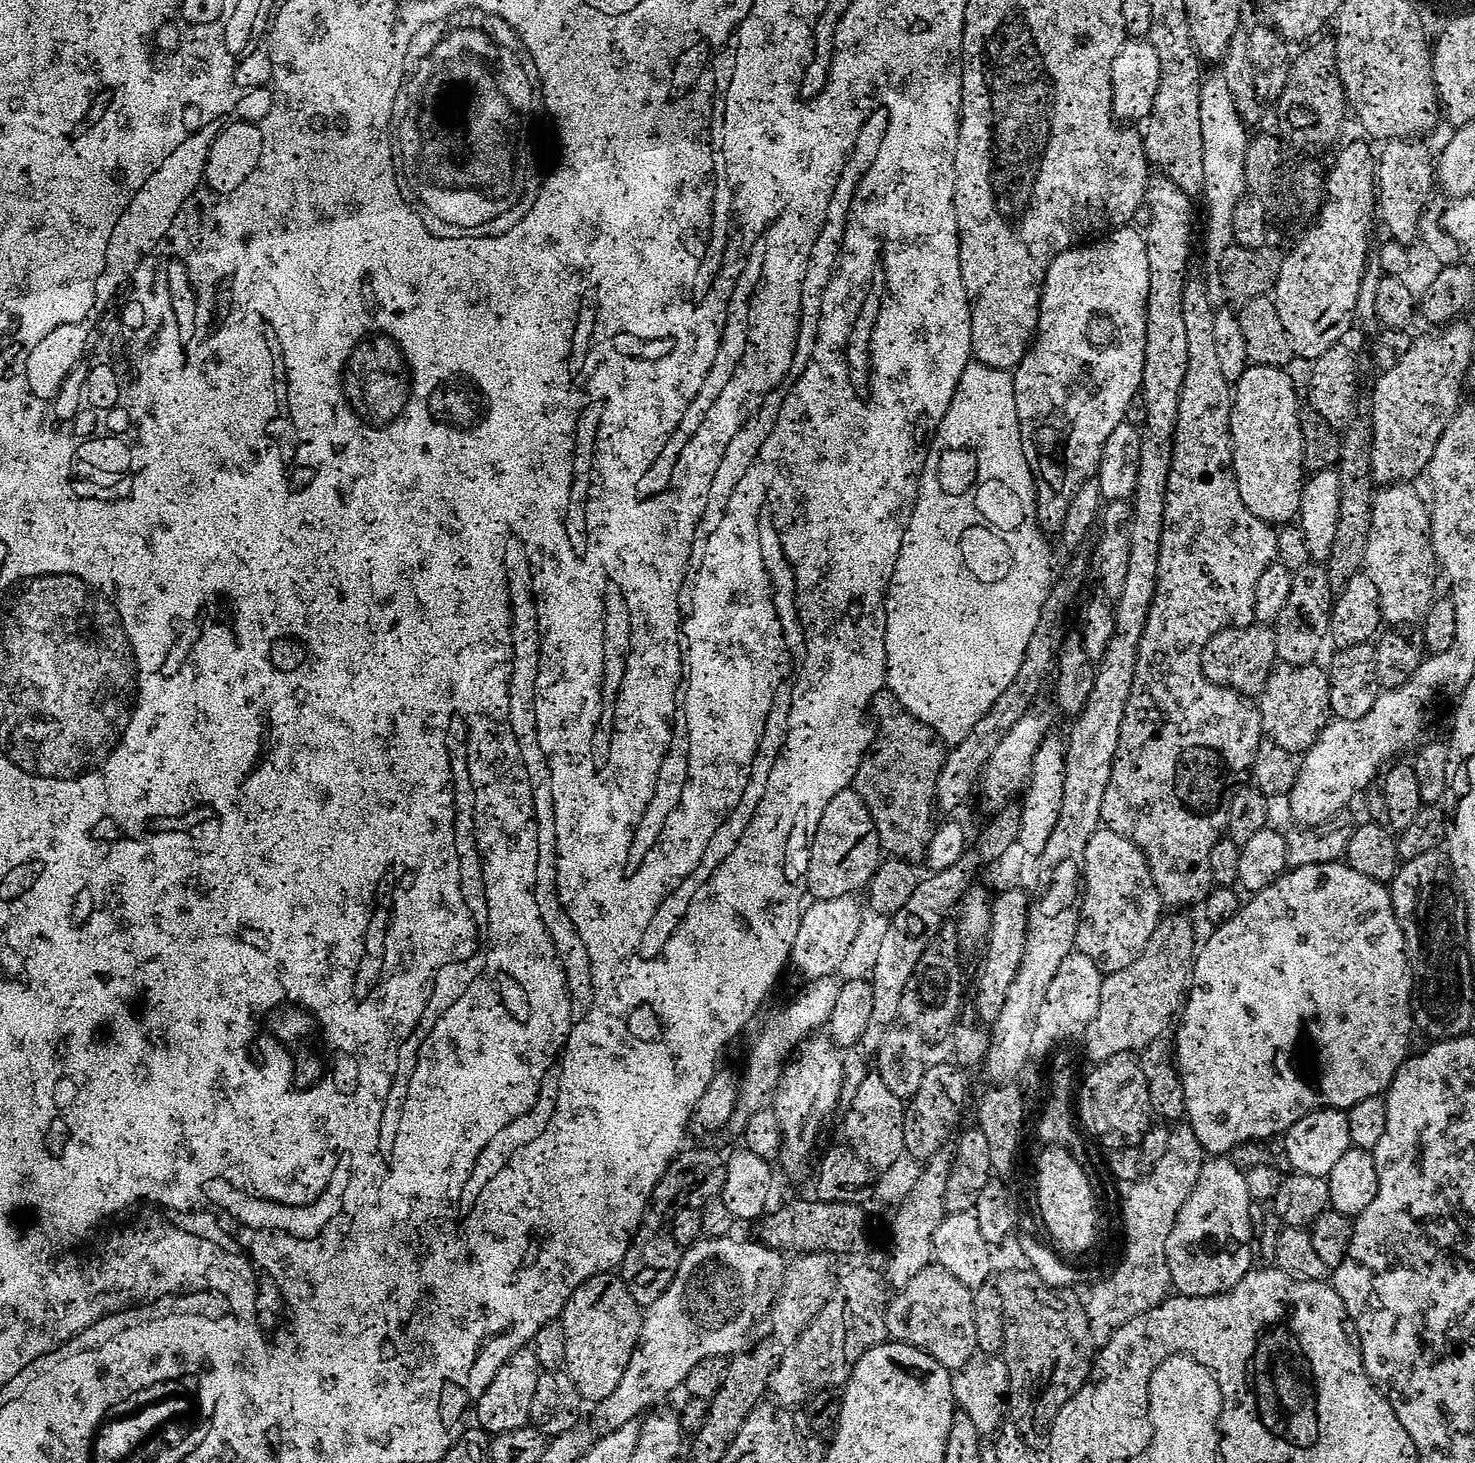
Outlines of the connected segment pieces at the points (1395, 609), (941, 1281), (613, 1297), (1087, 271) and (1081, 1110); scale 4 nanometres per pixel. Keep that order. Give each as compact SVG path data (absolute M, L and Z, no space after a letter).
M1412 482L1383 485L1372 503L1364 568L1368 576L1374 578L1374 586L1378 586L1380 615L1392 626L1419 625L1437 595L1438 565L1432 545L1432 514L1429 501L1420 497L1416 486Z
M937 1262L927 1264L897 1292L900 1293L891 1297L885 1316L888 1335L893 1341L909 1344L930 1354L930 1358L949 1370L961 1368L976 1355L972 1289L954 1278L949 1270Z
M615 1271L595 1272L586 1282L582 1282L570 1294L564 1304L559 1319L566 1334L566 1362L563 1371L568 1373L574 1386L578 1386L581 1401L599 1402L610 1398L626 1370L626 1362L630 1362L630 1354L634 1354L636 1343L640 1337L640 1327L644 1321L642 1305L634 1302L630 1290L626 1290L626 1282Z
M1125 226L1122 228L1114 228L1111 232L1101 235L1099 238L1093 239L1091 242L1081 243L1079 246L1073 246L1060 252L1050 262L1050 266L1046 270L1046 278L1042 286L1042 294L1040 295L1040 320L1036 324L1036 333L1030 345L1030 354L1022 358L1022 362L1016 365L1012 372L1012 381L1014 382L1014 406L1018 410L1018 422L1020 423L1020 437L1022 438L1022 454L1026 454L1026 462L1032 471L1032 481L1036 484L1036 519L1040 521L1041 528L1045 533L1059 533L1063 526L1063 519L1066 518L1067 507L1070 506L1071 499L1078 493L1079 488L1088 479L1095 477L1096 467L1102 458L1102 446L1106 446L1106 438L1110 438L1114 426L1124 423L1124 415L1126 414L1126 406L1130 406L1130 398L1138 395L1140 383L1142 382L1142 366L1144 365L1144 351L1146 350L1146 302L1148 301L1148 291L1150 290L1150 261L1146 258L1146 242L1144 241L1145 233L1136 229L1136 226Z
M1123 1052L1099 1061L1093 1068L1096 1069L1078 1088L1078 1120L1083 1131L1089 1137L1097 1136L1108 1150L1127 1144L1139 1145L1154 1120L1150 1090L1146 1090L1146 1074L1142 1074L1139 1059L1131 1052Z

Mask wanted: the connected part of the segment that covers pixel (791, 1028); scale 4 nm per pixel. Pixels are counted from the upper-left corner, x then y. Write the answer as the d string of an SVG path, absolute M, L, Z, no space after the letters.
M832 978L813 980L789 1004L781 1006L777 1012L772 1012L764 1020L764 1025L756 1032L752 1045L748 1048L748 1057L744 1060L744 1076L739 1077L740 1098L732 1111L731 1127L743 1130L752 1112L765 1107L770 1097L775 1093L776 1081L786 1061L793 1055L798 1041L809 1031L811 1024L827 1025L830 1010L834 1010L834 998L838 998L840 984Z

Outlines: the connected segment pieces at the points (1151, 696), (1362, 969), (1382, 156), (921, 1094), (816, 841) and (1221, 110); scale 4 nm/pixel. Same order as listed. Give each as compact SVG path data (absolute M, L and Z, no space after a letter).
M1189 279L1184 285L1182 296L1182 323L1186 325L1186 378L1178 398L1178 422L1174 430L1174 446L1172 447L1172 465L1170 478L1166 482L1166 502L1164 503L1164 521L1162 522L1162 538L1158 550L1158 574L1156 589L1152 599L1152 609L1148 611L1146 626L1142 630L1142 638L1138 642L1138 654L1134 666L1134 682L1130 686L1130 698L1126 702L1126 714L1122 718L1122 730L1118 738L1118 750L1114 758L1114 766L1110 770L1110 782L1106 786L1106 794L1102 798L1102 814L1100 822L1114 834L1122 834L1130 842L1134 842L1144 851L1146 862L1150 866L1150 874L1154 878L1154 886L1158 890L1161 901L1168 904L1199 905L1208 896L1214 886L1211 874L1210 852L1221 837L1225 835L1230 814L1230 802L1234 794L1249 783L1250 773L1255 762L1255 754L1262 741L1259 707L1244 708L1245 697L1232 688L1223 688L1220 684L1211 684L1202 670L1202 650L1206 642L1216 632L1224 628L1244 628L1256 619L1254 614L1254 586L1258 578L1262 578L1262 570L1276 560L1277 529L1267 524L1262 518L1250 514L1246 510L1246 502L1242 502L1242 494L1238 494L1238 482L1232 469L1232 435L1230 434L1230 414L1232 413L1233 385L1222 374L1218 362L1218 353L1214 343L1214 318L1216 308L1208 297L1208 288L1200 280Z
M1346 862L1315 864L1288 868L1266 890L1255 893L1249 902L1241 903L1238 914L1230 922L1215 925L1208 941L1199 945L1192 961L1192 978L1182 1005L1182 1015L1175 1029L1174 1055L1176 1069L1182 1078L1186 1094L1186 1123L1198 1134L1205 1153L1228 1154L1236 1144L1248 1141L1264 1142L1267 1136L1279 1137L1288 1131L1298 1118L1315 1112L1317 1108L1346 1110L1362 1098L1379 1096L1387 1089L1409 1055L1408 1035L1414 1032L1412 1019L1412 969L1408 967L1408 947L1402 926L1394 914L1391 891L1374 878L1358 874Z
M1393 138L1381 147L1384 149L1378 152L1374 164L1374 176L1378 181L1378 216L1388 227L1387 235L1399 244L1411 245L1412 239L1417 239L1432 187L1435 189L1438 184L1434 152L1420 142L1416 138Z
M929 1063L922 1074L922 1082L917 1092L904 1105L904 1125L902 1138L904 1150L919 1162L928 1160L937 1150L949 1143L948 1135L957 1131L956 1123L964 1112L964 1095L968 1088L964 1085L964 1076L955 1063Z
M844 788L838 794L834 794L830 802L826 802L826 810L822 810L822 818L818 818L818 830L814 830L812 842L808 845L807 895L812 900L829 900L859 893L859 888L861 891L867 885L881 859L878 830L874 826L874 818L870 818L870 810L866 810L866 802L862 802L855 788Z
M1220 73L1207 75L1201 86L1200 130L1202 130L1202 161L1204 163L1203 199L1206 198L1206 230L1204 250L1206 268L1215 273L1220 257L1228 246L1233 244L1233 214L1241 198L1247 195L1244 176L1244 157L1250 134L1234 107L1234 100Z

